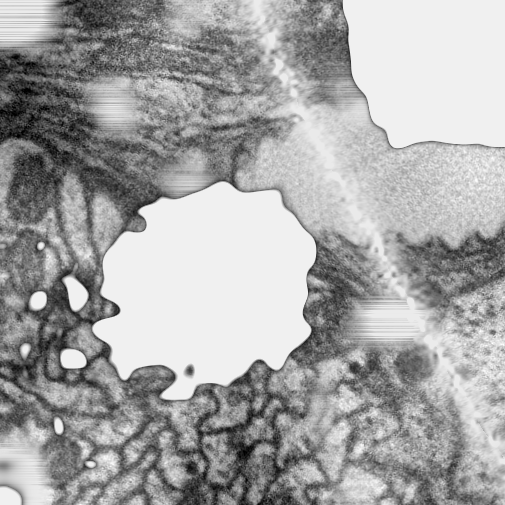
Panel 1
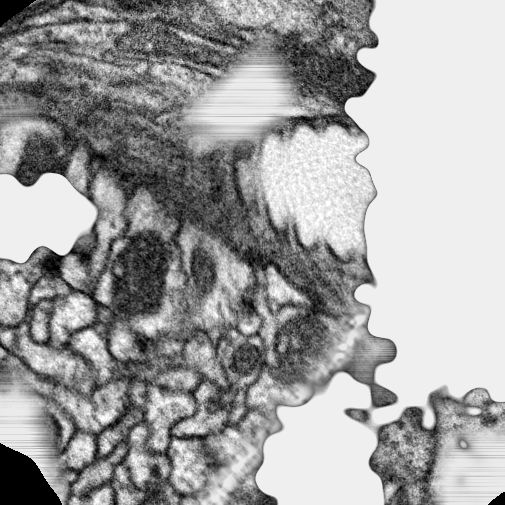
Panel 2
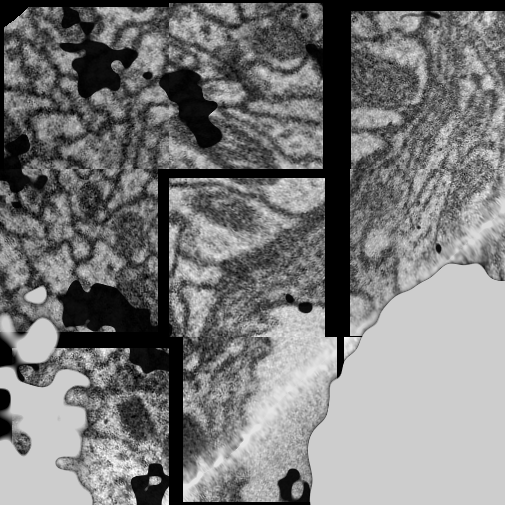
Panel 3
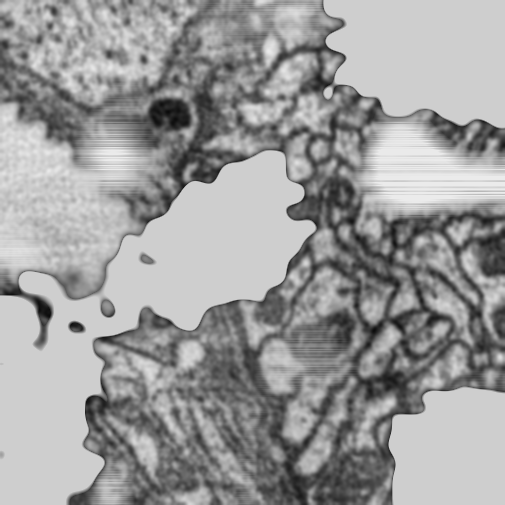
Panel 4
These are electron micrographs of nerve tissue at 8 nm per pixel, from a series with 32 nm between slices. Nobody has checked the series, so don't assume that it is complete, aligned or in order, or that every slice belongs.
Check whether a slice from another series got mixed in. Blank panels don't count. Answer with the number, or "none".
none

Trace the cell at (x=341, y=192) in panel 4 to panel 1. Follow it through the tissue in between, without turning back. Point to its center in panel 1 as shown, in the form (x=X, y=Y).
(x=233, y=410)

